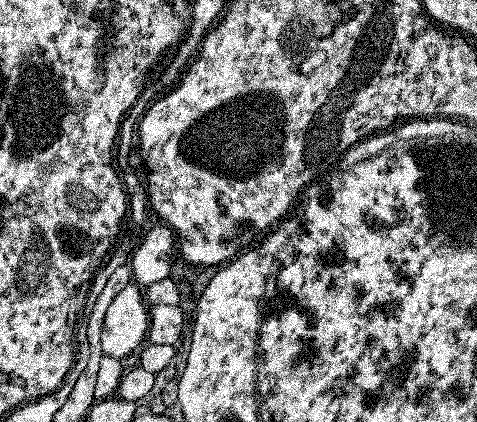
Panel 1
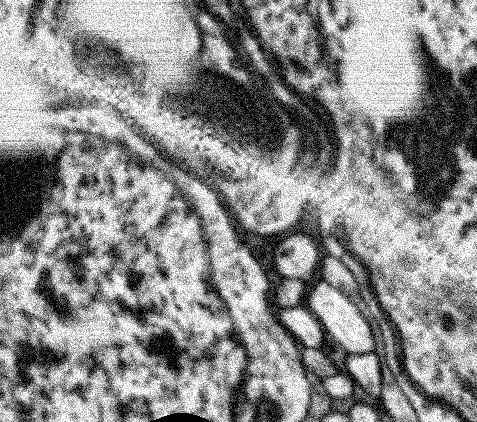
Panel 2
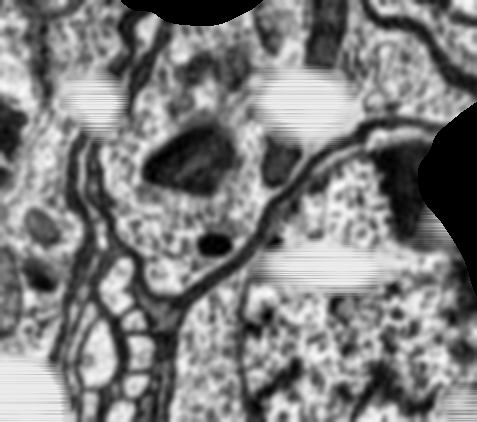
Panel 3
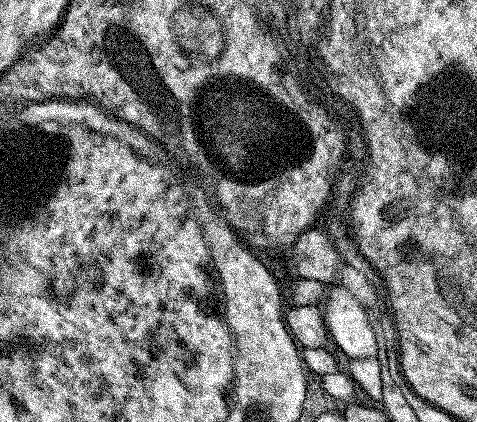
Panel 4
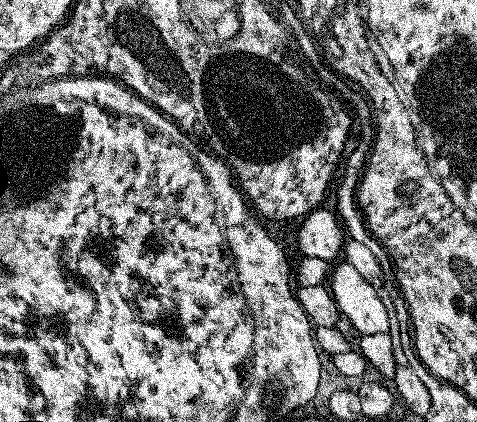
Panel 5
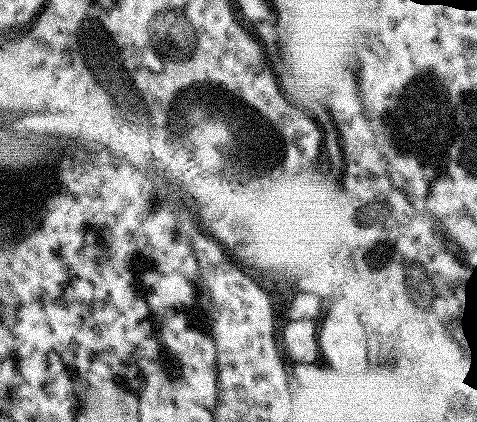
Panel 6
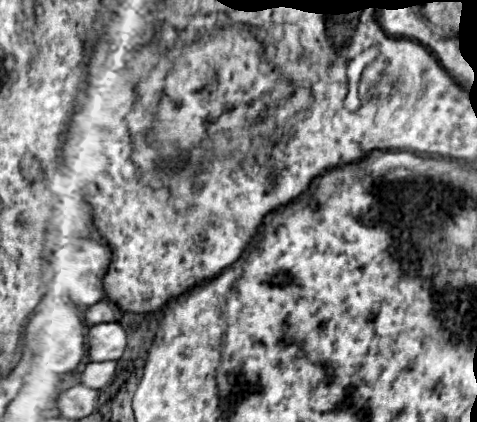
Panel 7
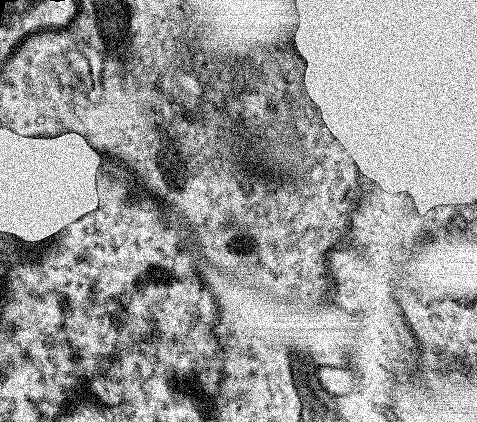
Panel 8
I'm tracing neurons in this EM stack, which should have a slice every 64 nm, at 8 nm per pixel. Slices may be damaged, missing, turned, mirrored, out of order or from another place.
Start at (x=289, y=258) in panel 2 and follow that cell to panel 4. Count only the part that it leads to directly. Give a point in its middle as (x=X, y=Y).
(x=315, y=258)

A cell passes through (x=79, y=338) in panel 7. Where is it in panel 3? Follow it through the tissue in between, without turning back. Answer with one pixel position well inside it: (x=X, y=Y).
(x=100, y=360)

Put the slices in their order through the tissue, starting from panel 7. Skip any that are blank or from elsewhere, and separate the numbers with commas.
7, 8, 3, 1, 6, 4, 5, 2

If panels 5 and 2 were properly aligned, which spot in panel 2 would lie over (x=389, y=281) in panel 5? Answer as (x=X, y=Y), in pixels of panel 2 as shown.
(x=376, y=301)

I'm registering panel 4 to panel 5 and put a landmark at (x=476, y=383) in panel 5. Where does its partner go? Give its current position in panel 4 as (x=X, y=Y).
(x=461, y=405)

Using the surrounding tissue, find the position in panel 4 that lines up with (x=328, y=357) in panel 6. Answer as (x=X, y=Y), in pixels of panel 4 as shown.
(x=339, y=342)

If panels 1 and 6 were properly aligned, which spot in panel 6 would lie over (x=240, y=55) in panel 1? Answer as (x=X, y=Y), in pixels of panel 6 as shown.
(x=228, y=57)

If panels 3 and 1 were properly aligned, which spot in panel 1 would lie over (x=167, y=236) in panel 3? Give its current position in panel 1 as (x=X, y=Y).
(x=200, y=213)

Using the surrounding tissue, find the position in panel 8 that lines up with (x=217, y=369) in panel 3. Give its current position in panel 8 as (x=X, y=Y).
(x=248, y=369)

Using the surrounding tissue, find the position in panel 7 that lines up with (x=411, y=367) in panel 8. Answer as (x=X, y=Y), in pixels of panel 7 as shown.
(x=32, y=351)

